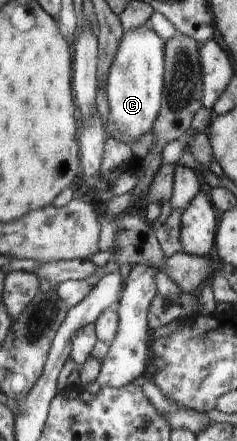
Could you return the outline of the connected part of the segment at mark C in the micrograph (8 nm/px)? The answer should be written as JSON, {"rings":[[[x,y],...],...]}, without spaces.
{"rings":[[[147,24],[123,32],[119,48],[111,64],[105,90],[107,91],[110,119],[123,138],[139,140],[154,128],[155,118],[162,108],[165,87],[165,43]]]}

